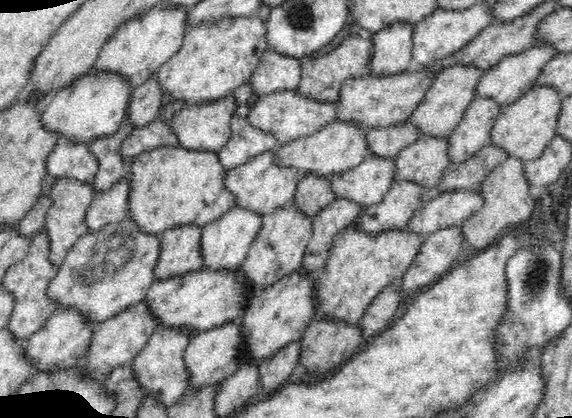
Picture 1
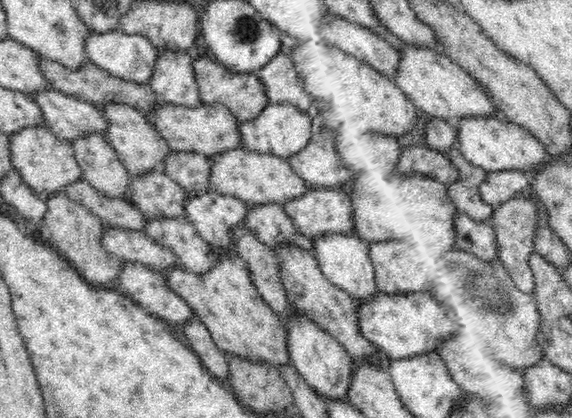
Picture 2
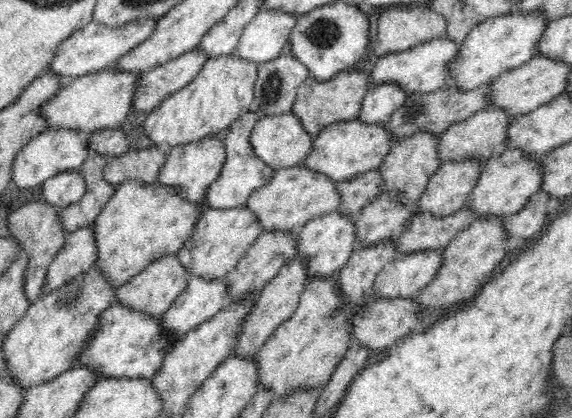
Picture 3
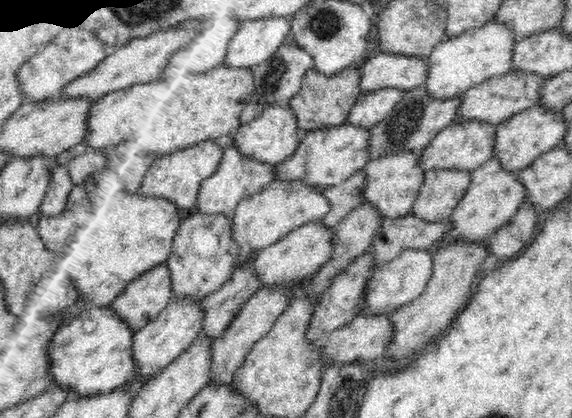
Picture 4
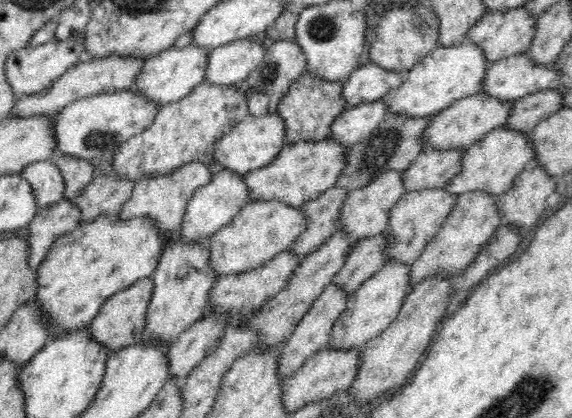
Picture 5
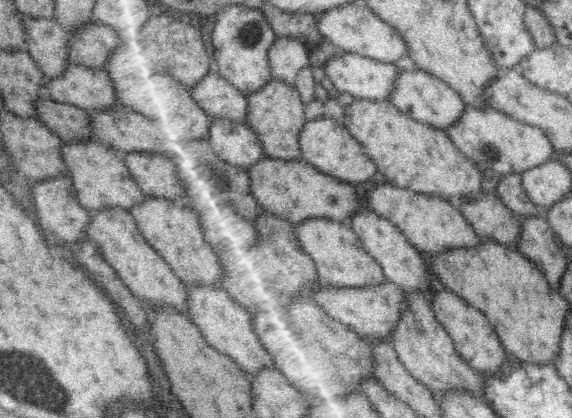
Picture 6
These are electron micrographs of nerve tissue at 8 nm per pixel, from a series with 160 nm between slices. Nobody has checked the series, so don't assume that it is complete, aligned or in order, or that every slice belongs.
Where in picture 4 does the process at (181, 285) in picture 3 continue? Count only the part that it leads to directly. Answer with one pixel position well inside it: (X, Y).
(143, 301)

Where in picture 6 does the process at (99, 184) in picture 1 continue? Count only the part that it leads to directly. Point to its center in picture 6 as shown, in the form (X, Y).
(535, 240)

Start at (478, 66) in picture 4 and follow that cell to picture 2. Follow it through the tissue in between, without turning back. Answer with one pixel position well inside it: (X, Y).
(48, 25)

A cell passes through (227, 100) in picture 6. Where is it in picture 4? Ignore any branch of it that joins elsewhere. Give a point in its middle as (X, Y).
(384, 70)

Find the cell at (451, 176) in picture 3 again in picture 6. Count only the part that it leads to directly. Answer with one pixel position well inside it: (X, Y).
(169, 227)

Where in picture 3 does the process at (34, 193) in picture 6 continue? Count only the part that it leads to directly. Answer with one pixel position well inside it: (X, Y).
(566, 167)

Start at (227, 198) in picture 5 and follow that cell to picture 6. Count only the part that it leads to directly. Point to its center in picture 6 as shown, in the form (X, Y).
(400, 262)

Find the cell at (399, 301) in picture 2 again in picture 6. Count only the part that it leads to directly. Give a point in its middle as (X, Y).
(531, 399)

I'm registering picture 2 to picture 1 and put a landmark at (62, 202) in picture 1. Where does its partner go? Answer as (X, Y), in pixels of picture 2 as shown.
(503, 215)

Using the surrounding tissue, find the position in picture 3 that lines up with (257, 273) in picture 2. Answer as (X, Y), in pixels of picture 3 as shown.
(311, 279)

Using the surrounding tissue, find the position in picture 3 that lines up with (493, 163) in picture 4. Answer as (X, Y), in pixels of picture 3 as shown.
(490, 169)

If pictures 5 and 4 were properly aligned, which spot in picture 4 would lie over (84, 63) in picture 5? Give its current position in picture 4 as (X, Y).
(81, 69)

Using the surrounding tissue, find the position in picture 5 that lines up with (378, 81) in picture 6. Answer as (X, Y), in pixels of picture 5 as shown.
(196, 75)

